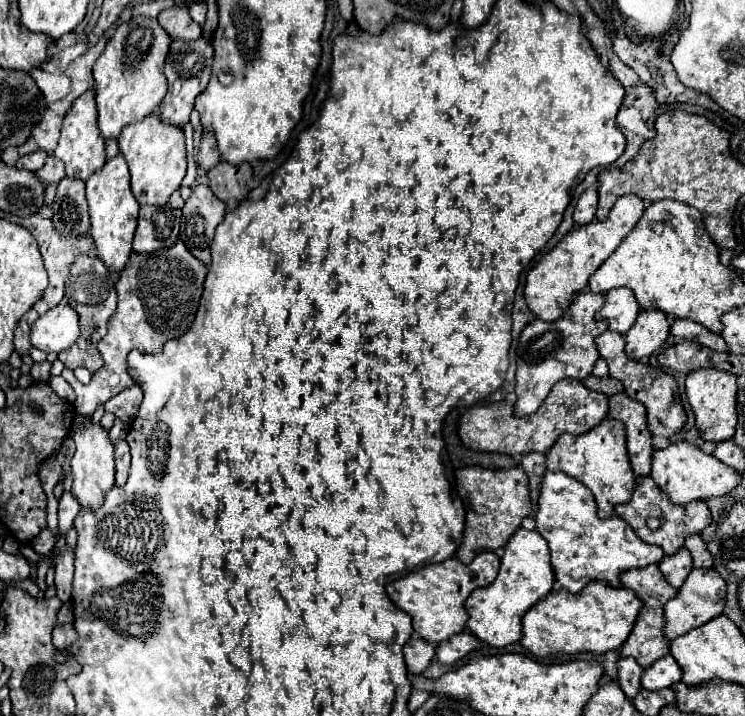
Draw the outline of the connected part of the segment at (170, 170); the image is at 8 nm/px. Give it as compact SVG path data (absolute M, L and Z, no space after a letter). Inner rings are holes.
M152 115L136 125L128 125L118 137L118 147L130 167L132 193L136 201L140 205L154 207L166 205L170 195L180 187L188 167L182 129L172 129L170 125L164 125L156 115Z

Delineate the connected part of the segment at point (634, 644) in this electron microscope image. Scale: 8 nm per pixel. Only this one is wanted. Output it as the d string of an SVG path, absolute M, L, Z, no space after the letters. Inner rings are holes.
M648 565L648 567L640 567L640 569L630 569L630 571L622 573L620 577L622 577L622 587L632 589L632 591L644 601L644 607L642 607L638 619L636 619L636 625L634 625L634 629L632 629L632 635L628 637L626 645L622 645L620 655L622 655L622 657L634 657L634 659L646 669L646 667L650 667L654 661L658 661L660 657L664 657L664 655L670 653L670 641L668 641L666 635L664 635L664 621L666 621L666 619L664 619L664 605L666 605L672 597L676 597L678 589L672 587L672 585L664 579L664 575L662 575L662 571L660 571L658 565Z

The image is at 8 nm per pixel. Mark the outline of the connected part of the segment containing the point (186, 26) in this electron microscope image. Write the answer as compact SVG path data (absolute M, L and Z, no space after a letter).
M176 5L172 9L164 9L158 15L158 23L172 39L182 41L196 41L202 35L202 27L190 17L186 5Z

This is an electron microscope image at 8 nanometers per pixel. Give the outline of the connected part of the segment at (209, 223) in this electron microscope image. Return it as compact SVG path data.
M198 185L192 189L190 199L182 207L184 229L180 231L180 239L188 247L188 251L210 267L210 245L214 239L216 225L224 219L226 205L220 201L210 187Z

